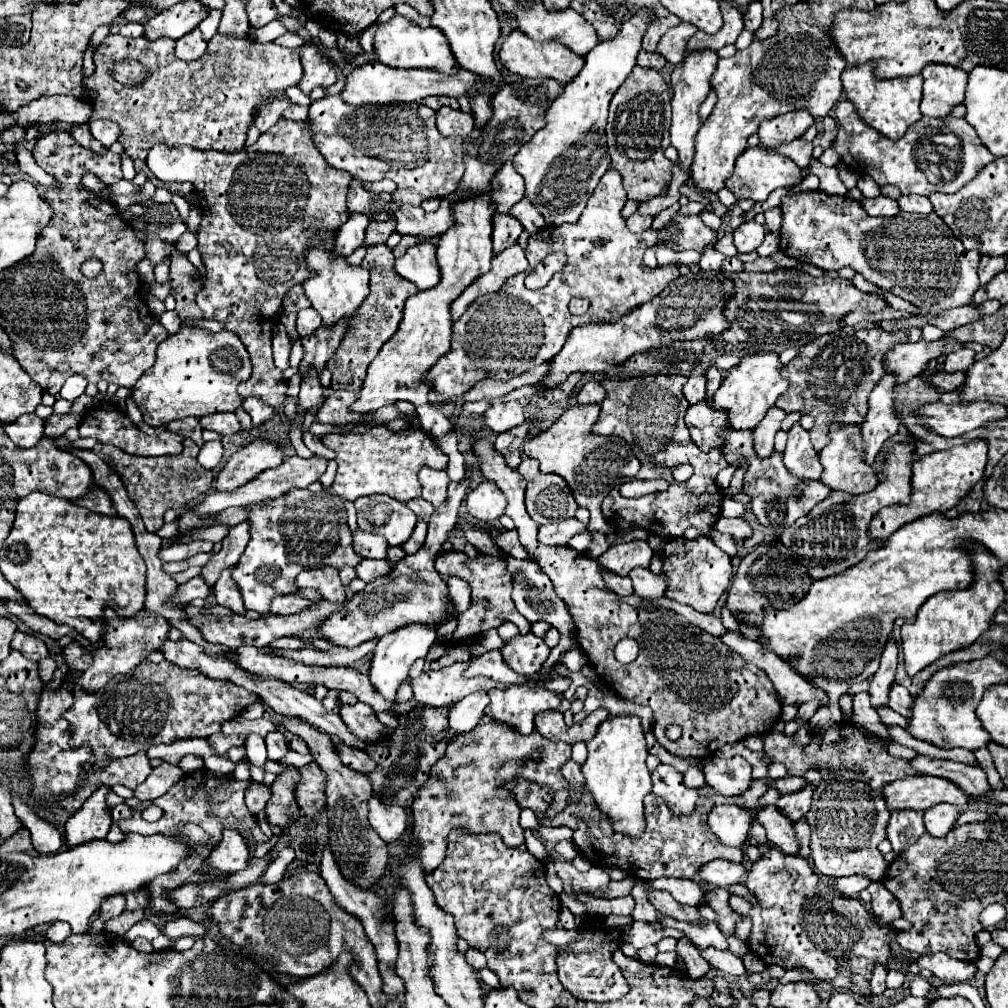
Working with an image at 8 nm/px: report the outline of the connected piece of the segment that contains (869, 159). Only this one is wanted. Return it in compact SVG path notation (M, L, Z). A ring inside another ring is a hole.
M839 101L831 115L833 115L835 125L837 125L837 135L835 135L835 141L831 143L831 149L837 151L837 155L841 157L841 161L843 161L849 169L853 169L855 173L859 173L859 175L871 175L881 187L883 187L883 185L895 185L895 187L899 187L903 195L913 195L913 193L917 193L917 195L929 197L929 195L935 193L935 191L941 191L941 193L957 193L957 191L959 191L967 181L971 181L987 163L991 163L991 161L995 159L995 157L989 153L989 149L987 149L985 145L981 145L981 141L979 141L975 129L973 129L965 119L955 119L955 117L945 117L945 119L921 117L917 123L913 123L913 125L907 129L907 133L905 133L901 139L893 141L893 139L887 139L885 135L881 135L879 131L875 131L873 127L869 127L869 125L859 117L857 109L855 109L853 105L849 105L849 101ZM935 133L955 133L955 135L961 139L961 167L955 167L953 161L951 161L953 167L949 167L949 157L947 157L947 155L945 155L945 165L937 165L937 163L933 163L933 161L929 159L927 151L929 151L929 147L933 145L931 137L933 137Z

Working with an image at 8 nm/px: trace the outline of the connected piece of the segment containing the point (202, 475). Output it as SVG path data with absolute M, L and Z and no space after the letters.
M191 439L183 441L183 451L177 457L133 457L133 455L119 451L113 445L101 445L101 443L97 443L93 447L93 451L103 459L109 457L107 463L123 479L123 485L129 493L129 499L139 509L141 519L143 519L147 531L151 531L151 533L157 533L157 529L163 527L163 513L165 511L169 511L169 509L183 511L187 507L193 507L199 501L199 497L203 497L213 485L213 473L205 471L197 463L199 447Z

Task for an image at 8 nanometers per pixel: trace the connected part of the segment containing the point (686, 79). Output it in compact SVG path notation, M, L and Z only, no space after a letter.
M693 51L693 53L687 53L685 59L671 73L671 89L673 89L671 145L679 151L679 161L683 163L683 167L689 167L693 161L693 153L695 153L693 137L701 127L697 111L699 111L699 105L705 101L705 97L711 91L711 77L713 77L713 71L717 71L717 61L719 61L719 57L715 51Z

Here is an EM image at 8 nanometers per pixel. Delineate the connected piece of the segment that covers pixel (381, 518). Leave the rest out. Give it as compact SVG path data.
M369 495L355 501L361 531L383 535L389 545L403 545L417 523L417 515L401 501L387 495Z

